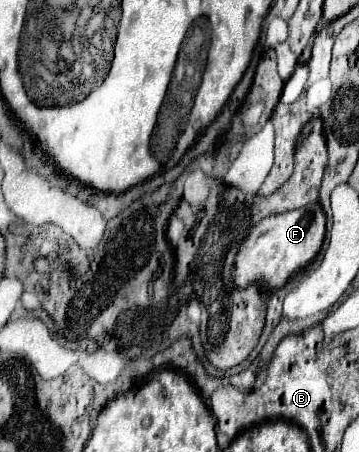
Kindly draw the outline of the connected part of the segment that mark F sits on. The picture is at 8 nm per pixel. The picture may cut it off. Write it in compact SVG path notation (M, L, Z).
M318 202L302 206L282 216L264 218L264 222L252 226L246 242L236 258L234 282L236 286L248 286L252 282L262 284L268 290L282 288L286 280L304 268L320 250L326 232L326 216Z

